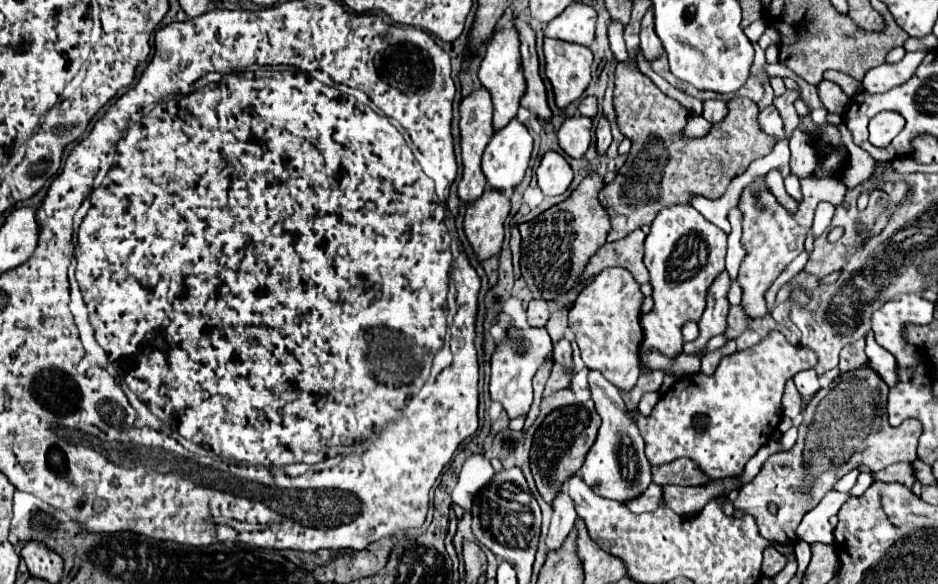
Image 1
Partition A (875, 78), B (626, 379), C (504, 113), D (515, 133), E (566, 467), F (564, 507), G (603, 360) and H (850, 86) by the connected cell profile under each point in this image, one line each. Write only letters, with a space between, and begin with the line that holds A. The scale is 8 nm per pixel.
A
B G
C
D
E
F
H

